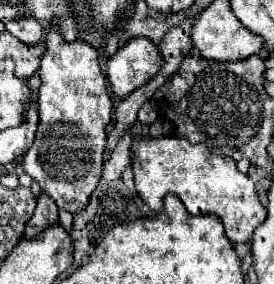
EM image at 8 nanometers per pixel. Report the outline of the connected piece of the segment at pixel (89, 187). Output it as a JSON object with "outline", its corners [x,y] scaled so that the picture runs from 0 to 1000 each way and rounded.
{"outline":[[[182,88],[182,116],[168,130],[168,187],[146,229],[146,278],[153,299],[139,313],[139,356],[131,356],[146,433],[124,511],[88,539],[80,588],[153,658],[153,673],[197,701],[212,736],[285,750],[314,736],[321,701],[372,616],[372,574],[387,532],[387,440],[401,433],[409,405],[409,335],[394,320],[387,271],[365,250],[350,173],[336,173],[314,144],[292,137],[241,151],[212,123],[197,88]]]}

